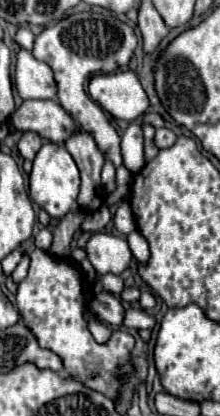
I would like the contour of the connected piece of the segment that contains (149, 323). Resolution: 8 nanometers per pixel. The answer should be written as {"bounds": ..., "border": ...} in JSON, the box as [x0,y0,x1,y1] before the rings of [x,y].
{"bounds":[123,307,155,329],"border":[[[131,307],[125,311],[125,317],[123,317],[123,325],[129,327],[129,329],[153,329],[155,325],[155,319],[151,315],[147,315],[143,309],[139,307]]]}

